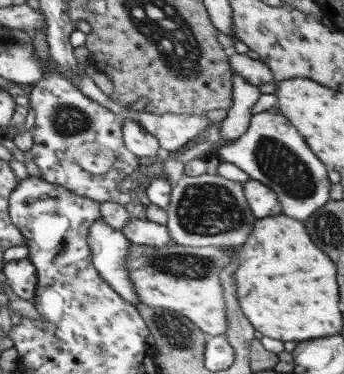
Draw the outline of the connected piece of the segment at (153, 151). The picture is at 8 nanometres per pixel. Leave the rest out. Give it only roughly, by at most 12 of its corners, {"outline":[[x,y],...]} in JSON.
{"outline":[[124,118],[126,147],[160,161],[162,145],[134,118]]}

